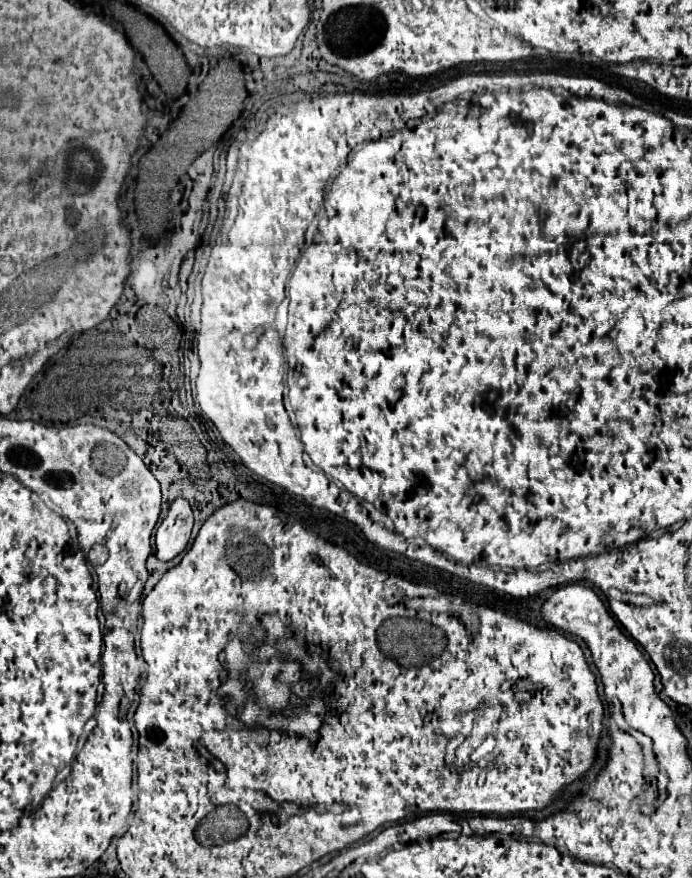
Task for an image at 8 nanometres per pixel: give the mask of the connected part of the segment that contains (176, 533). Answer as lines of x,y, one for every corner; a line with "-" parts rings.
186,499
170,503
166,519
156,531
156,557
160,561
172,561
186,549
192,531
192,509

